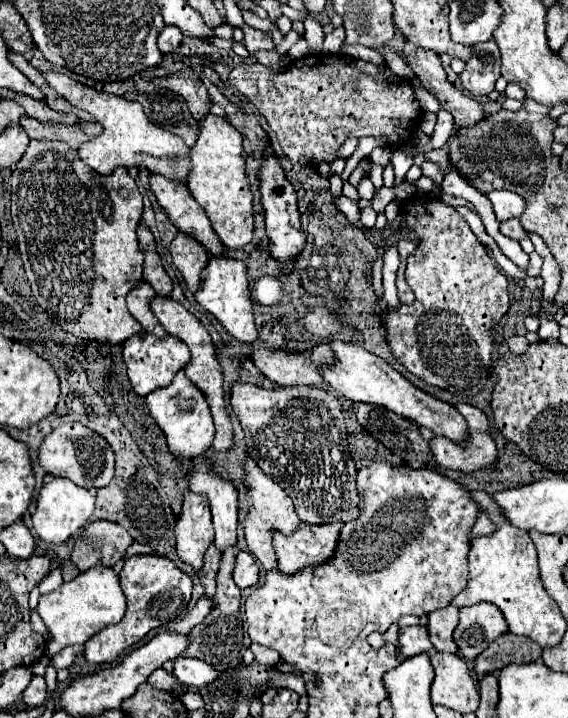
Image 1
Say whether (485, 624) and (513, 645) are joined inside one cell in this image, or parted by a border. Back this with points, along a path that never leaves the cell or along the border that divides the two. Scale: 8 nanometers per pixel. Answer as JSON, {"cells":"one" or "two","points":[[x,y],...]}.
{"cells":"two","points":[[472,664],[479,654],[482,654],[499,636],[508,631]]}

